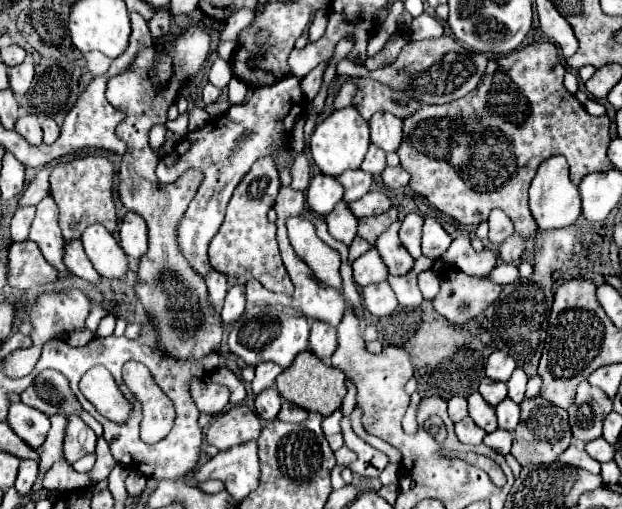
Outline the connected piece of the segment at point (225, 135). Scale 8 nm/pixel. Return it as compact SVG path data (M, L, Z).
M288 77L276 83L274 87L262 87L256 89L248 101L242 105L230 107L222 117L208 121L202 129L196 129L188 133L170 155L164 155L158 163L156 175L160 185L174 183L186 169L194 167L204 173L204 181L192 199L188 211L178 223L178 247L190 267L202 275L208 287L208 299L212 309L220 309L226 297L226 277L218 271L214 271L208 263L208 243L218 233L226 205L234 193L234 187L240 183L240 179L252 169L254 161L260 157L272 157L276 161L280 149L288 143L290 131L294 127L296 117L304 109L304 93L300 89L300 79Z

